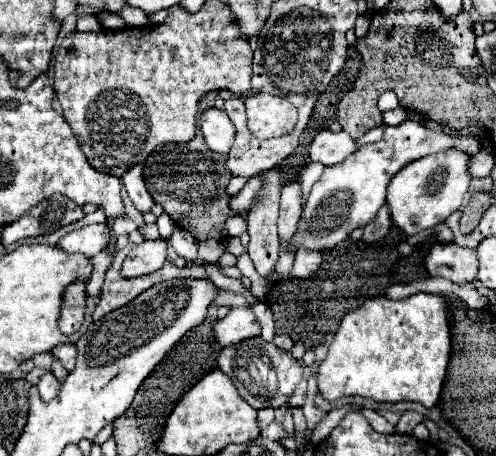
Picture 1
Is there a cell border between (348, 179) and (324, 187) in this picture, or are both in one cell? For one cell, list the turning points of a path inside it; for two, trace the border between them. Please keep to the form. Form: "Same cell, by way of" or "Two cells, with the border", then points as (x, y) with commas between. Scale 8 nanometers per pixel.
Same cell, by way of (336, 179)

